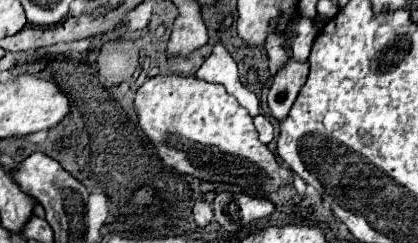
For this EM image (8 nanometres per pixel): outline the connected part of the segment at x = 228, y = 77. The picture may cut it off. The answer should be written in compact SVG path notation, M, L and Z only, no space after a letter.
M216 42L212 56L202 64L202 68L196 72L196 76L208 80L208 82L218 82L222 84L232 96L236 96L236 100L252 114L258 116L260 114L260 102L256 98L256 94L252 90L248 90L238 76L238 66L232 60L232 56L228 54L228 50Z

